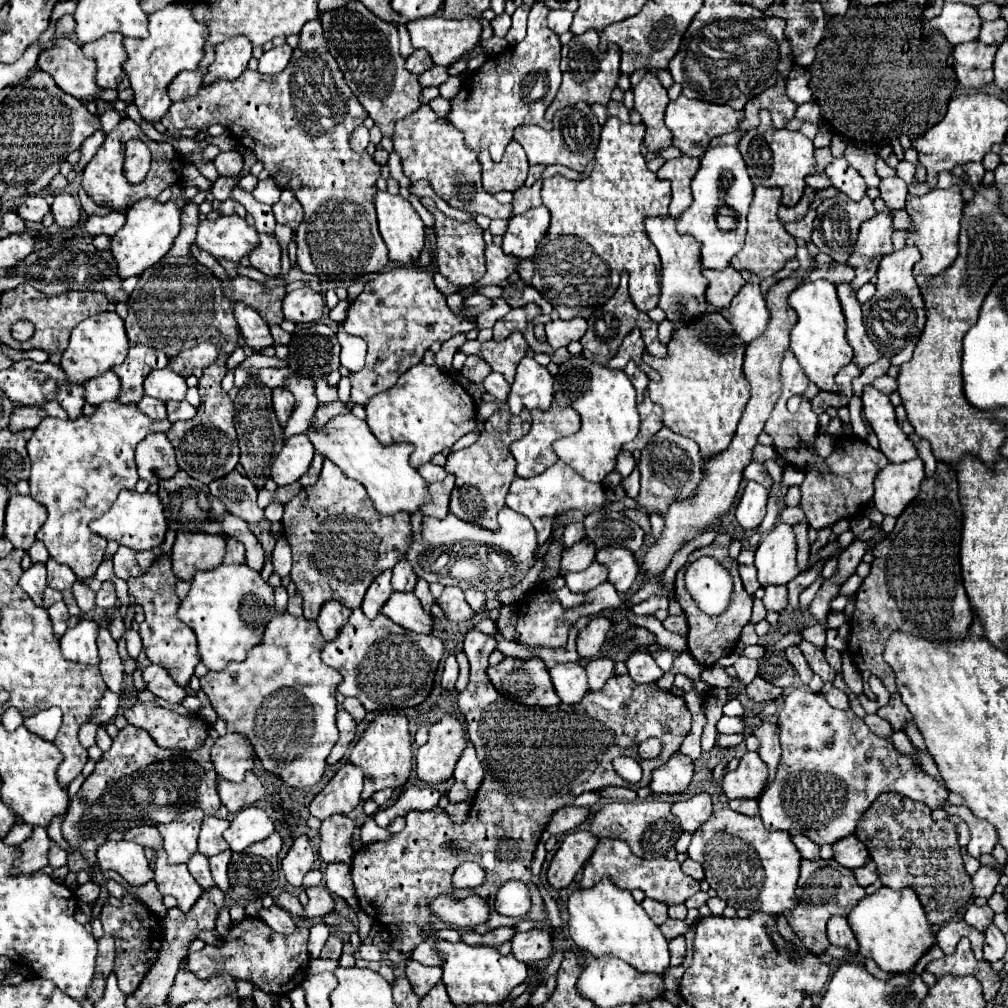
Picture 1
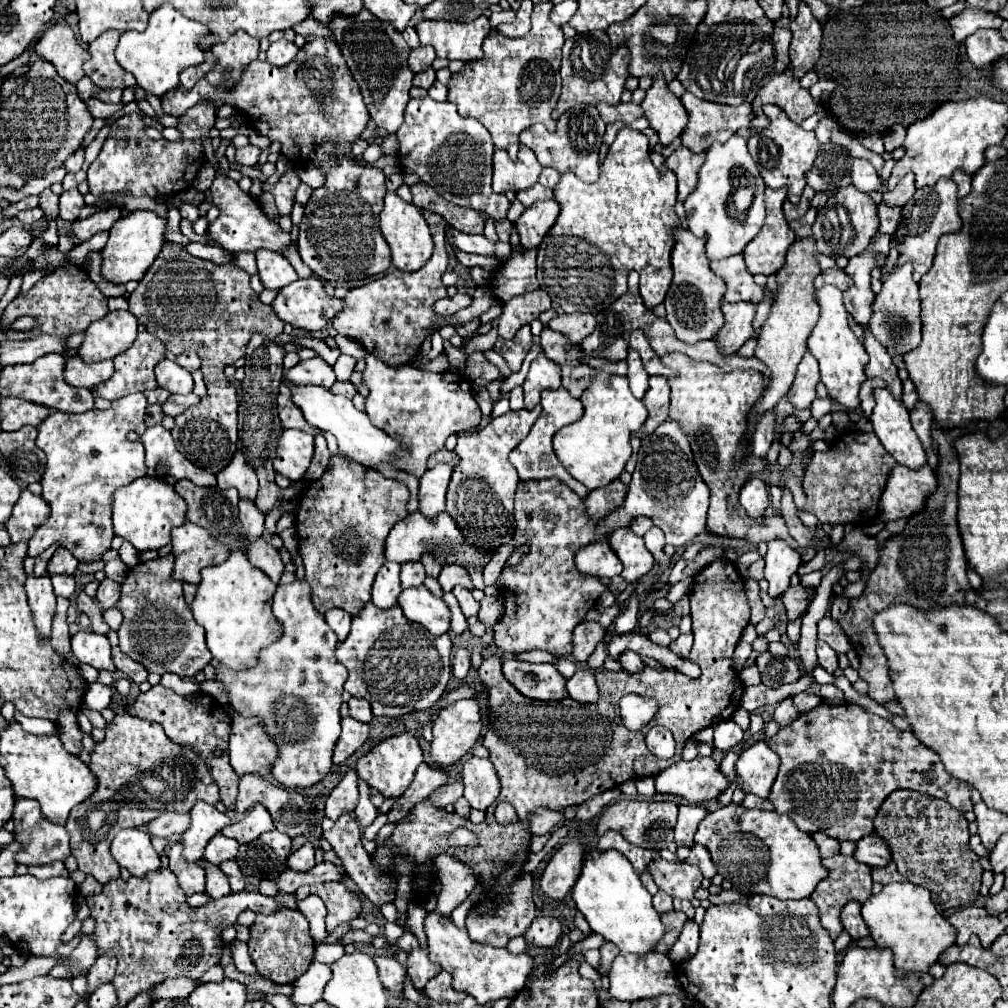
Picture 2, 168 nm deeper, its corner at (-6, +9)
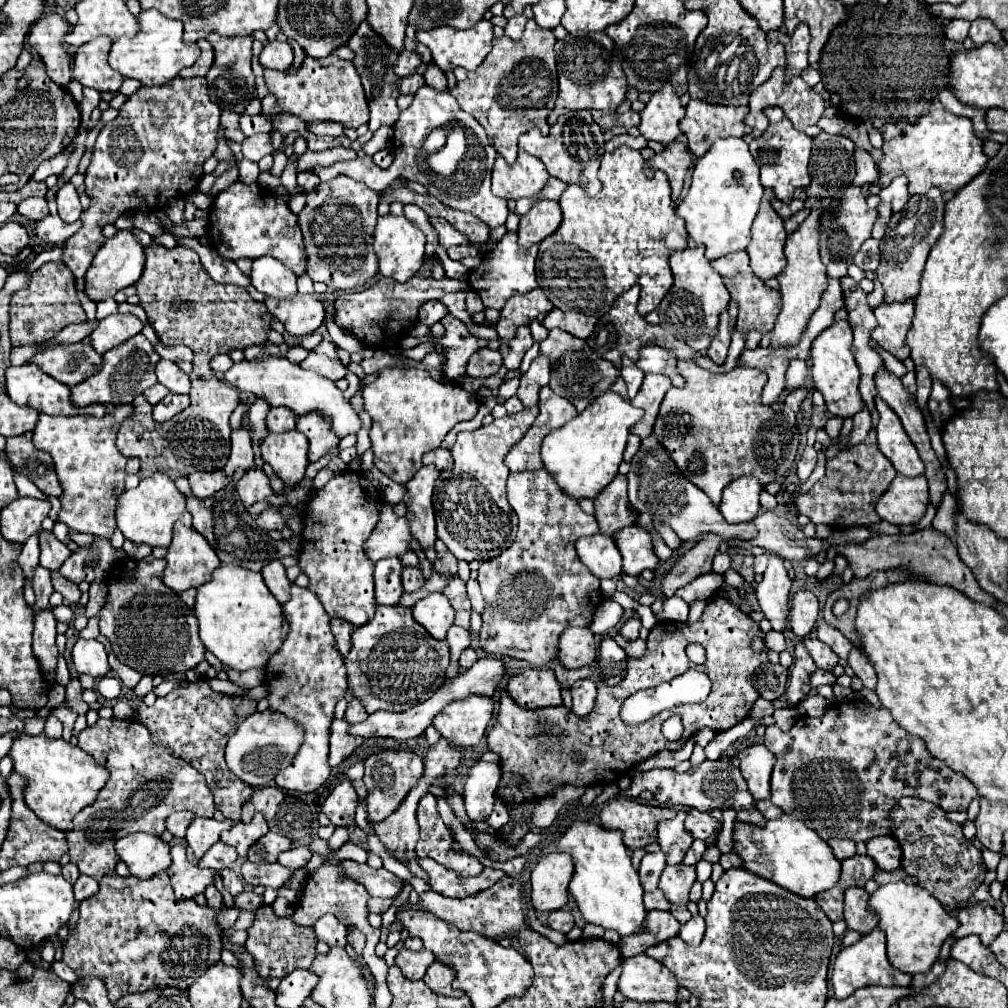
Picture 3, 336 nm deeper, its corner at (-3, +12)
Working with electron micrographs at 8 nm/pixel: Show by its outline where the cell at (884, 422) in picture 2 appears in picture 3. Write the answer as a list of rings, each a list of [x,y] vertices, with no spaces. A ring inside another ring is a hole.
[[[877,396],[875,406],[879,412],[879,424],[877,424],[877,440],[879,450],[891,460],[897,472],[905,476],[919,476],[925,472],[925,464],[921,462],[917,448],[911,444],[907,432],[903,432],[903,424],[899,416]]]

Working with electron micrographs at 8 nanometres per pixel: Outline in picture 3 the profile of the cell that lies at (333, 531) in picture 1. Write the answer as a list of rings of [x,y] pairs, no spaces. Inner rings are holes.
[[[345,470],[333,476],[321,490],[315,490],[305,512],[303,550],[299,566],[309,578],[309,590],[319,598],[331,618],[341,618],[355,628],[375,616],[373,562],[363,552],[363,542],[379,522],[381,498],[377,488],[357,472]]]

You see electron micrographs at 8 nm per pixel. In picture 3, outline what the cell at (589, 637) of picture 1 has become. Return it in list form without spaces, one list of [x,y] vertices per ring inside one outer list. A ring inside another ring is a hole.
[[[567,628],[559,638],[559,662],[567,670],[589,666],[597,660],[597,646],[589,628]]]

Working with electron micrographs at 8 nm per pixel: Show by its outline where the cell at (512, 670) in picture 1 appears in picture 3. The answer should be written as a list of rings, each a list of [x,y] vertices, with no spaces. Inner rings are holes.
[[[529,668],[513,678],[509,678],[507,694],[527,710],[561,706],[561,688],[553,670],[549,668]]]

